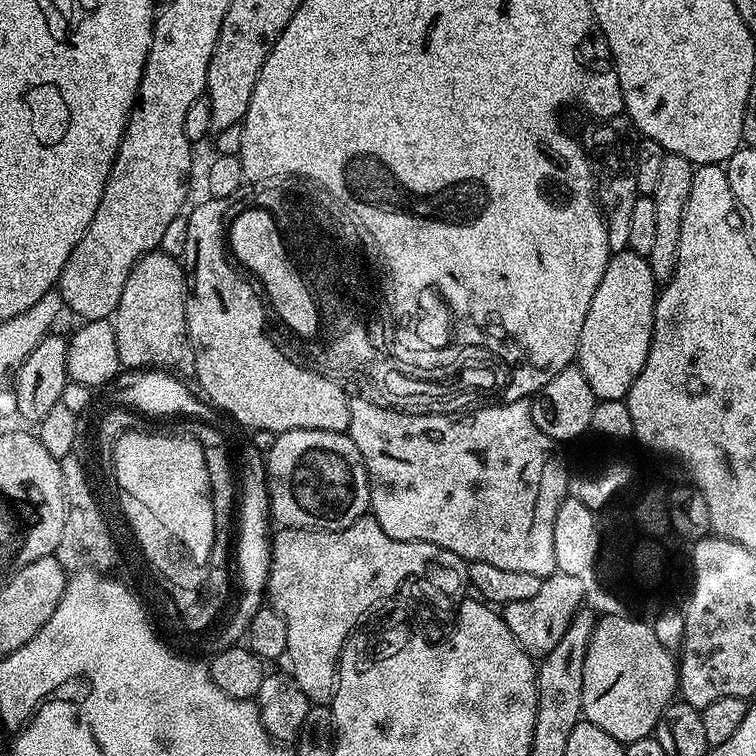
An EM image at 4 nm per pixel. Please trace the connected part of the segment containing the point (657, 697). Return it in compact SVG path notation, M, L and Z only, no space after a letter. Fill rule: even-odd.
M609 614L609 616L601 615L597 619L594 626L594 634L590 638L590 646L586 650L586 666L582 666L582 706L584 707L583 719L589 720L594 726L598 726L601 730L606 730L606 734L610 734L610 738L614 738L618 743L626 745L630 742L638 742L638 738L646 738L653 735L658 726L658 718L662 718L662 714L666 710L668 704L673 703L674 697L678 692L678 664L674 659L673 653L668 652L662 646L662 642L658 642L658 638L654 638L654 630L651 623L643 624L640 618L631 616L618 616Z

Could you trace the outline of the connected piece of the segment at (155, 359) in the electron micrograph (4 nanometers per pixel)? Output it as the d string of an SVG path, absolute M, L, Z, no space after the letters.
M159 250L148 252L130 270L112 325L118 342L118 358L125 369L165 369L191 373L196 352L186 326L186 273L181 261Z

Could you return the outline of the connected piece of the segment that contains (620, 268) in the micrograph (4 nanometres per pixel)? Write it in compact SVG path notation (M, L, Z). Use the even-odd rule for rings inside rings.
M631 250L609 255L602 282L598 282L590 310L586 310L586 322L582 322L575 359L597 401L624 400L634 378L642 374L652 341L657 295L658 281L645 257Z

